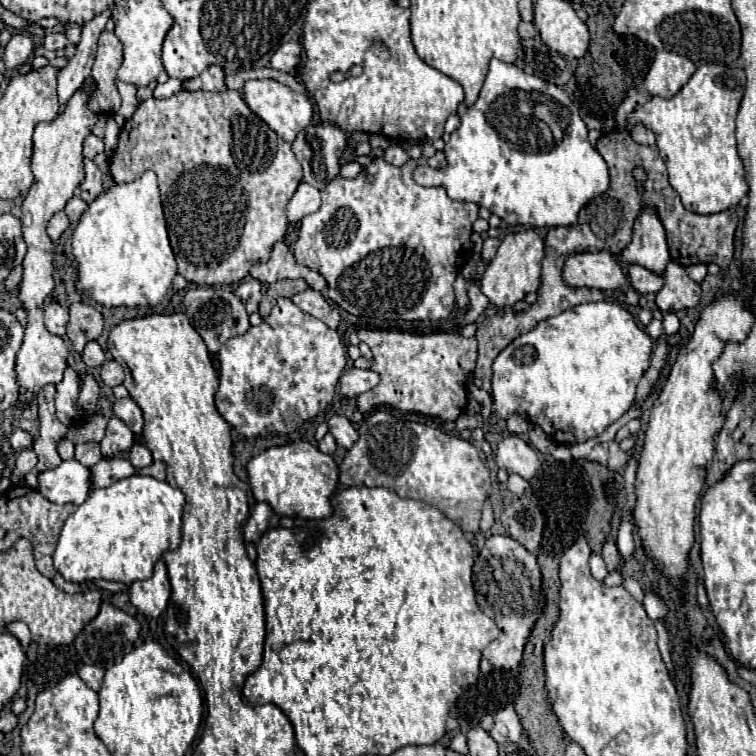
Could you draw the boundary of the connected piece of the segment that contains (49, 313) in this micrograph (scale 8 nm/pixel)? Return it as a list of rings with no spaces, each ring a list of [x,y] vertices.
[[[50,302],[44,306],[44,324],[50,334],[64,336],[68,324],[68,310],[62,308],[58,302]]]

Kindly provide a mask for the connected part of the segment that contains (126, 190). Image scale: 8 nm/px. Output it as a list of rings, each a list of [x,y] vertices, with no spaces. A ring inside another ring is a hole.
[[[148,170],[128,184],[112,182],[78,220],[72,250],[80,268],[80,286],[102,306],[154,306],[172,286],[176,260],[170,248],[158,176]]]

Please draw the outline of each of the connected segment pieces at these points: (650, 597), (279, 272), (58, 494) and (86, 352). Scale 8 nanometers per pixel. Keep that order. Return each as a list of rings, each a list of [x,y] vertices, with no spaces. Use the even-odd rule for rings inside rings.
[[[646,592],[644,596],[644,610],[648,614],[648,618],[652,620],[666,620],[666,614],[668,614],[668,604],[662,596],[654,594],[654,592]]]
[[[277,242],[272,249],[271,257],[266,263],[259,263],[250,270],[250,274],[261,283],[274,283],[282,279],[302,278],[312,290],[324,290],[326,280],[322,274],[298,266],[292,258],[292,252],[284,242]]]
[[[66,460],[58,468],[46,470],[38,476],[38,492],[54,504],[82,504],[90,492],[90,470],[80,466],[80,462],[76,460]]]
[[[88,342],[86,346],[84,346],[84,350],[82,350],[82,362],[86,364],[86,368],[98,368],[98,366],[102,366],[104,364],[104,360],[106,360],[106,354],[104,354],[104,350],[98,346],[98,342]]]

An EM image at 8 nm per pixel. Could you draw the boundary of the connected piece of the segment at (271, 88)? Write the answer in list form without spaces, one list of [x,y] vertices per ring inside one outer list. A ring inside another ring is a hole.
[[[264,78],[264,80],[248,80],[242,86],[242,98],[248,104],[248,108],[260,116],[280,138],[286,142],[294,142],[296,134],[304,130],[312,122],[312,102],[304,94],[296,94],[286,84],[280,84],[278,80]]]

